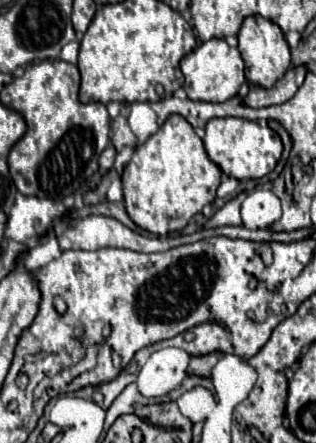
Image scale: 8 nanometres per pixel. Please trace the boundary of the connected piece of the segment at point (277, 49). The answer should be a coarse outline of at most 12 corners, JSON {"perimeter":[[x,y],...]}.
{"perimeter":[[248,16],[238,50],[250,84],[272,88],[290,66],[280,26]]}

